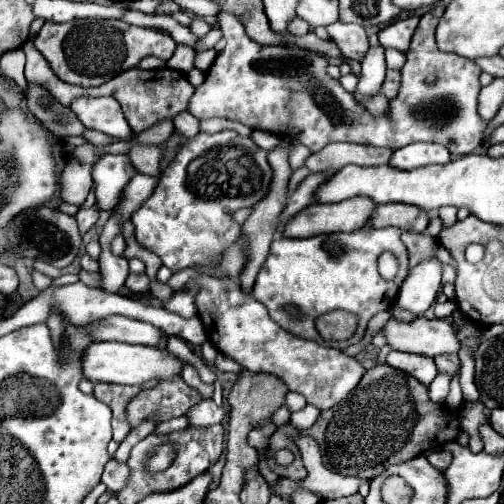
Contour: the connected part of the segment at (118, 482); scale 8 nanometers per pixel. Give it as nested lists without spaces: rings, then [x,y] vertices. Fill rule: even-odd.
[[[110,459],[104,467],[104,473],[102,473],[102,483],[108,487],[108,491],[112,493],[118,493],[124,485],[126,485],[126,479],[130,477],[130,467],[124,463],[124,461],[118,461],[118,459]]]

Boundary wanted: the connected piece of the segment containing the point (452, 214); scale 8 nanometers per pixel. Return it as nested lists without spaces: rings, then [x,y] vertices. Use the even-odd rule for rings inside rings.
[[[440,207],[438,215],[442,219],[442,231],[446,231],[448,227],[452,227],[456,223],[456,209],[454,207]]]

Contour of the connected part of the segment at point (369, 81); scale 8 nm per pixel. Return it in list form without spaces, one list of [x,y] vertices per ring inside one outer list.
[[[370,47],[362,59],[362,75],[358,81],[358,91],[364,95],[374,95],[380,91],[386,73],[384,47]]]

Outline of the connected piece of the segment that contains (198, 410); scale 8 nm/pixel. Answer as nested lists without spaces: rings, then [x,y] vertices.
[[[202,399],[196,407],[192,407],[186,415],[190,417],[190,425],[194,427],[208,427],[208,425],[216,425],[216,423],[222,423],[222,419],[226,417],[228,409],[222,405],[218,407],[214,403],[214,399]]]

